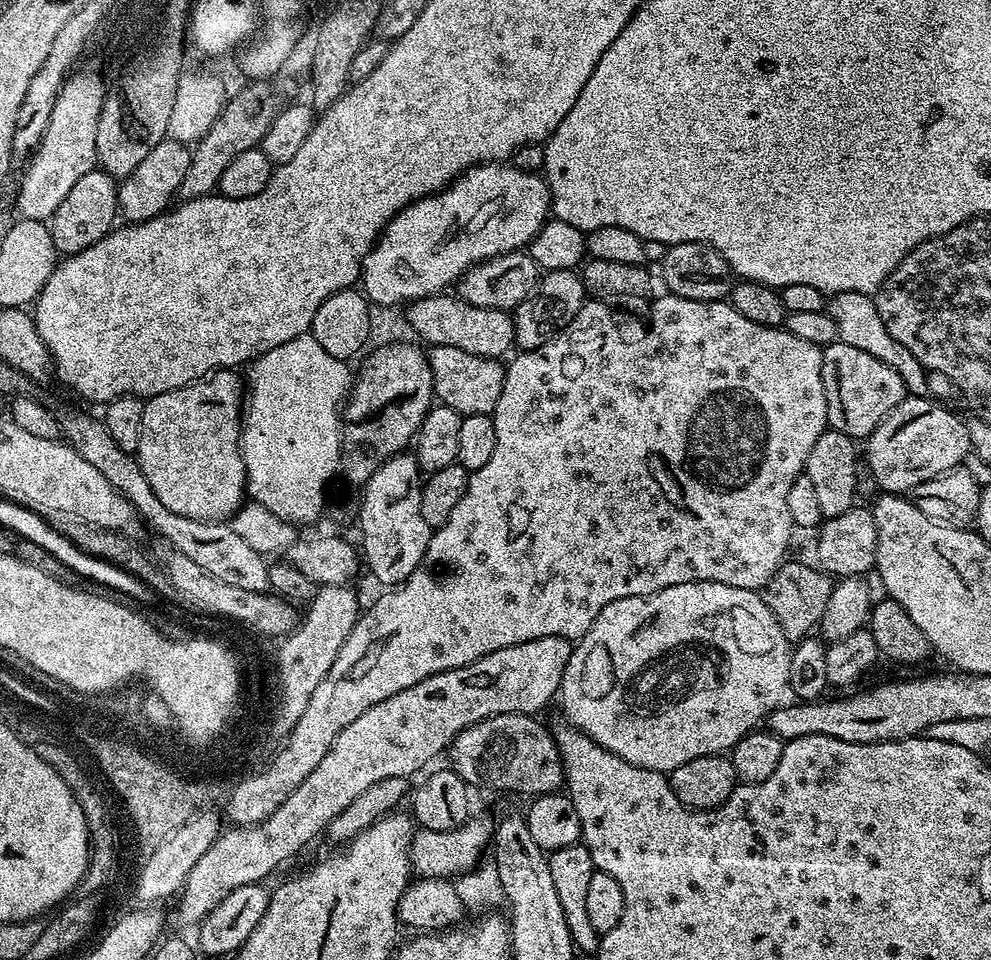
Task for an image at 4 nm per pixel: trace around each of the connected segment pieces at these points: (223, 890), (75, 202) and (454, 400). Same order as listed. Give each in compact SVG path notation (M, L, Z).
M547 636L546 638L534 638L530 642L522 642L514 646L506 646L502 650L494 650L466 666L458 666L454 670L446 670L410 686L406 690L398 690L398 694L390 694L386 702L378 702L378 706L370 706L366 714L358 714L350 726L346 726L334 738L334 742L328 747L326 758L310 770L306 782L274 810L270 818L266 818L261 824L246 824L243 826L232 826L221 831L216 841L198 858L198 862L190 870L184 887L179 893L180 920L184 924L199 925L205 920L230 894L230 890L238 890L243 884L258 884L267 881L267 876L275 870L279 864L287 862L291 856L296 856L316 835L327 829L329 822L338 818L358 794L364 793L374 782L382 782L382 778L409 778L419 768L427 769L432 759L440 751L447 749L452 739L462 730L476 724L479 720L485 720L498 714L522 714L530 716L540 714L540 711L548 703L557 699L562 682L562 674L566 670L566 662L570 662L573 641L561 636Z
M93 170L90 174L82 174L82 178L74 182L70 194L62 198L58 210L54 210L54 214L50 217L52 241L57 253L73 256L76 252L94 246L94 242L98 242L103 236L113 231L117 223L115 220L118 220L117 191L117 181L103 170Z
M435 346L428 352L432 371L432 390L439 403L458 410L463 417L474 414L489 415L502 398L505 365L499 359L491 360L478 354L466 354L454 346Z

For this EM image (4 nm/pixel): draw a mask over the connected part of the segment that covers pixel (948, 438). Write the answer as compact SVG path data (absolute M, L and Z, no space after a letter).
M905 395L904 401L901 402L870 435L867 436L866 444L868 444L868 455L866 455L866 461L870 466L870 470L874 472L874 478L877 479L878 489L883 490L888 494L908 494L911 493L913 488L917 488L922 482L926 482L930 478L934 478L943 472L948 472L952 468L961 467L964 456L970 451L968 446L968 425L963 419L960 421L959 418L948 408L951 407L945 406L943 403L937 402L928 396Z

